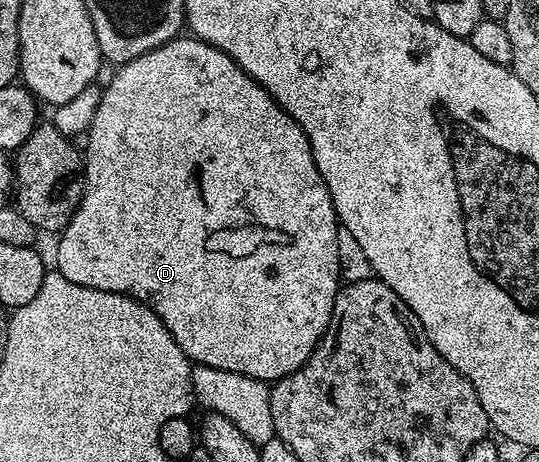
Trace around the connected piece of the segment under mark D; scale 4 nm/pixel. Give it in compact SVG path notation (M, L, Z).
M180 35L119 66L113 83L103 89L103 98L85 140L83 197L73 219L58 234L54 265L57 272L69 279L69 283L93 287L97 291L126 293L133 300L149 306L194 364L249 375L268 383L300 369L329 327L335 296L341 288L337 255L337 231L341 226L301 126L229 54L194 35Z

